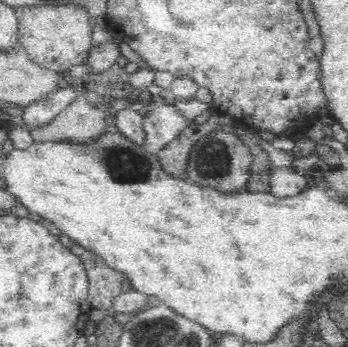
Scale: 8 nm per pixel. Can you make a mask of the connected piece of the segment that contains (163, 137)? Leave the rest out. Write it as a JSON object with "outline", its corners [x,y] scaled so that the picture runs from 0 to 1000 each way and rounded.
{"outline":[[[454,297],[431,311],[411,340],[417,415],[454,435],[506,398],[523,372],[546,360],[537,343],[500,303]]]}

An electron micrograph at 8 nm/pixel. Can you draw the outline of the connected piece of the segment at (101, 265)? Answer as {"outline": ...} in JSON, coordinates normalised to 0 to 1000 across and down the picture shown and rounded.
{"outline":[[[218,700],[201,718],[241,758],[247,795],[253,798],[250,865],[270,893],[305,893],[325,888],[328,859],[351,836],[351,818],[362,807],[362,793],[325,772],[316,772],[299,749],[267,729],[236,718]]]}

